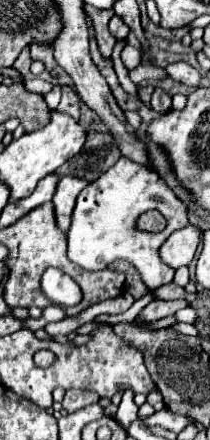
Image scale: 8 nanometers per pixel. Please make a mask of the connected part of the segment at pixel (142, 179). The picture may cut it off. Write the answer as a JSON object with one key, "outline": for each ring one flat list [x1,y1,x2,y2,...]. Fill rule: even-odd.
{"outline":[[122,156,113,167,105,171,105,175,89,183,79,193,67,233,67,257,85,271,103,271,109,263,127,259,137,267,141,279,153,291,171,283,175,273,159,259,159,247,173,231,185,225,189,225,187,205,167,187,167,183,155,171],[149,209,157,209,165,215,167,227,161,233,145,233,135,229,137,217]]}

